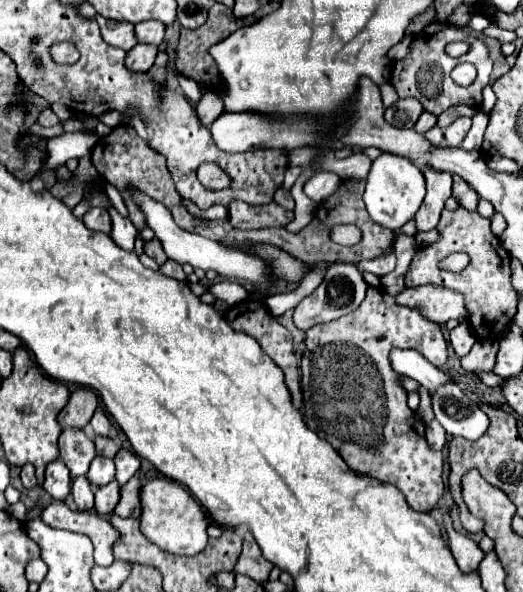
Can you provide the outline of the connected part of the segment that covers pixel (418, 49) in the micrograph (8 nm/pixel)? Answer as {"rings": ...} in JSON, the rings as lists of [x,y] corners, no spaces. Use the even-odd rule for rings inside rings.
{"rings":[[[436,21],[436,23],[430,23],[420,35],[416,35],[412,39],[412,45],[410,45],[410,53],[404,57],[404,59],[398,59],[398,61],[392,61],[392,71],[390,71],[390,79],[388,83],[396,89],[398,97],[416,97],[426,111],[434,113],[434,115],[440,115],[442,111],[454,107],[454,105],[474,105],[478,107],[482,103],[482,89],[488,85],[488,79],[490,79],[490,71],[492,71],[492,59],[488,55],[488,47],[482,39],[470,35],[466,29],[460,29],[460,27],[454,27],[446,21]],[[450,41],[466,41],[470,43],[470,51],[458,59],[452,59],[444,53],[444,47],[446,43]],[[458,63],[472,63],[478,71],[476,79],[472,85],[468,87],[460,87],[452,81],[450,77],[450,71],[458,65]]]}

